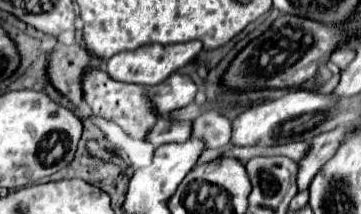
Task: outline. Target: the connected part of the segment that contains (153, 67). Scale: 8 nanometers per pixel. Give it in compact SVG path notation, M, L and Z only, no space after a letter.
M191 41L191 43L183 43L183 45L145 45L135 51L123 51L123 53L117 53L115 57L111 57L107 61L107 73L115 81L139 83L139 85L151 87L151 85L165 81L173 71L177 71L179 67L189 63L195 55L199 55L199 51L201 51L199 41Z

